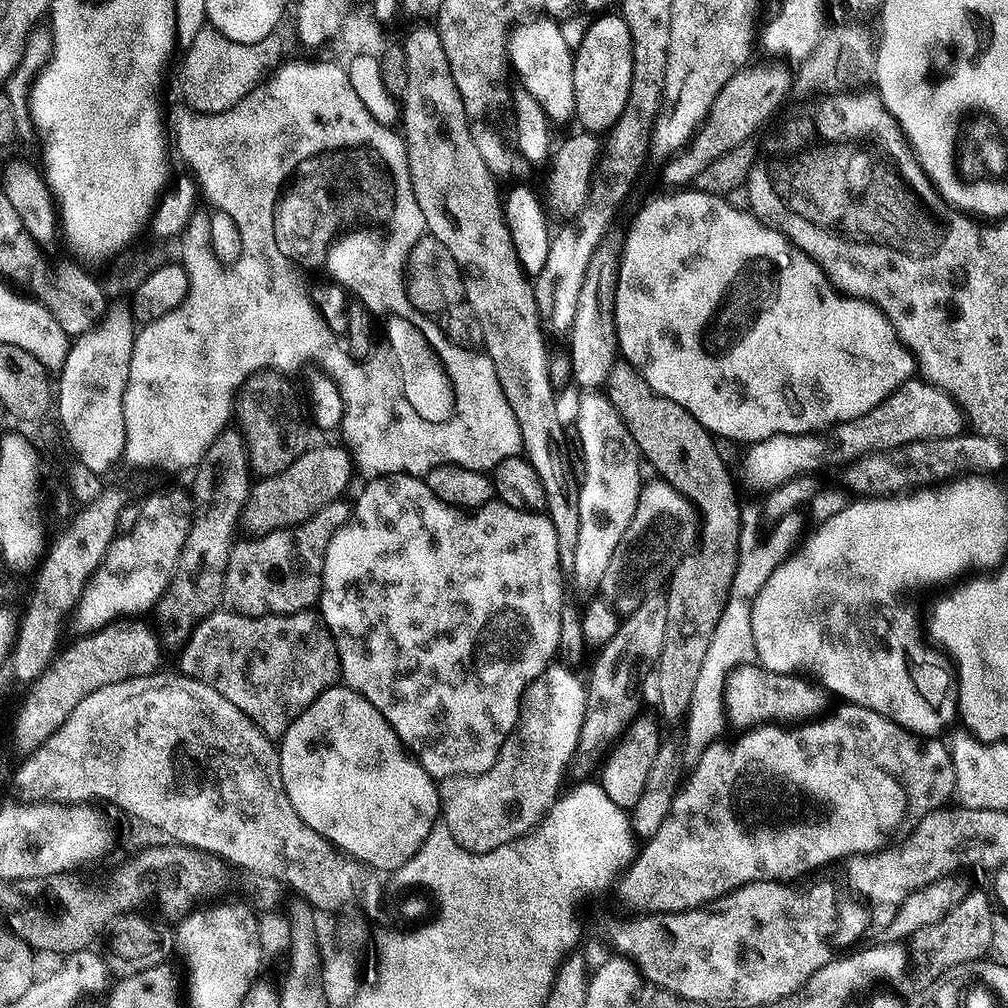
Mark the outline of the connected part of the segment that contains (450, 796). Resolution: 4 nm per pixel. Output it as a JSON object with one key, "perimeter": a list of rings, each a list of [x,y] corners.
{"perimeter":[[[553,662],[544,673],[524,691],[520,706],[520,718],[516,729],[506,737],[498,750],[498,758],[490,770],[480,776],[451,776],[439,781],[439,819],[461,846],[471,852],[489,852],[520,836],[527,836],[548,813],[557,796],[561,795],[560,783],[568,772],[572,755],[577,755],[582,734],[582,722],[588,705],[588,690],[585,681],[564,664]]]}

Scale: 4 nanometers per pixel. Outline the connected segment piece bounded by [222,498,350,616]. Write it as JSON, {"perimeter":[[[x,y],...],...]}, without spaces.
{"perimeter":[[[341,498],[322,506],[306,522],[295,524],[292,528],[283,528],[267,532],[264,536],[253,535],[252,540],[237,539],[230,550],[230,558],[224,575],[223,603],[231,611],[243,616],[289,616],[295,612],[307,612],[317,607],[322,590],[324,573],[324,555],[330,538],[348,521],[350,504]]]}

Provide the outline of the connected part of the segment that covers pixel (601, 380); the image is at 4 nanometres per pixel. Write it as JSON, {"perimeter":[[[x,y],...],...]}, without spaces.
{"perimeter":[[[596,274],[584,280],[578,294],[578,306],[574,310],[567,329],[568,364],[572,367],[572,380],[580,390],[600,390],[607,385],[610,370],[618,363],[616,347],[616,324],[612,321],[612,306],[609,297]]]}

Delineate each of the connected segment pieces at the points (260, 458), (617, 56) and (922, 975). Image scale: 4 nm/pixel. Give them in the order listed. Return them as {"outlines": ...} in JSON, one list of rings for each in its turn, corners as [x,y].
{"outlines":[[[[275,370],[256,372],[249,380],[241,383],[240,390],[236,394],[234,420],[238,425],[238,431],[244,436],[244,445],[248,448],[248,462],[251,471],[260,478],[273,476],[286,470],[286,466],[290,466],[290,462],[294,462],[294,458],[303,454],[306,447],[304,428],[300,425],[300,408],[296,405],[296,392],[292,389],[292,384],[288,379],[287,375]]],[[[600,14],[592,25],[584,29],[584,37],[574,50],[572,69],[574,70],[574,98],[576,99],[575,119],[580,120],[581,129],[603,133],[611,129],[626,106],[630,94],[632,77],[632,39],[623,15]]],[[[987,891],[984,892],[966,893],[953,903],[947,914],[938,918],[938,922],[922,926],[910,937],[910,972],[917,976],[920,984],[937,982],[946,970],[989,955],[994,900]]]]}

